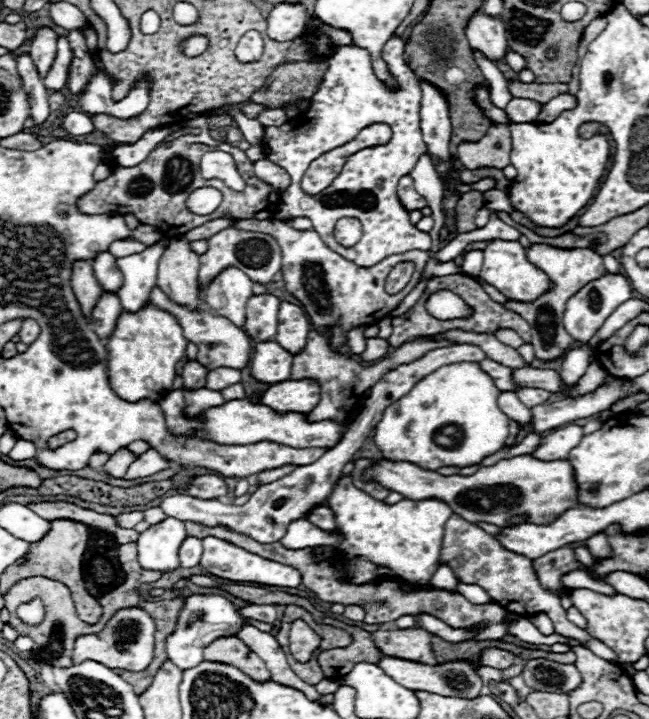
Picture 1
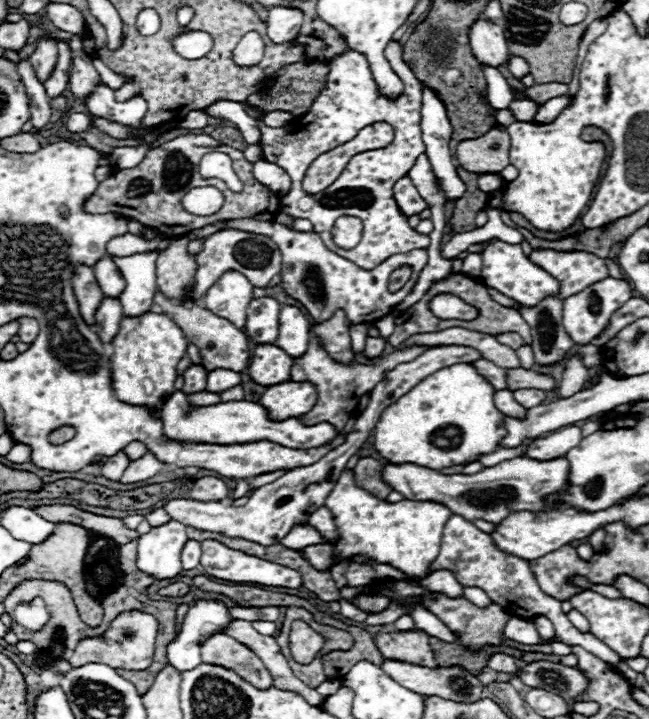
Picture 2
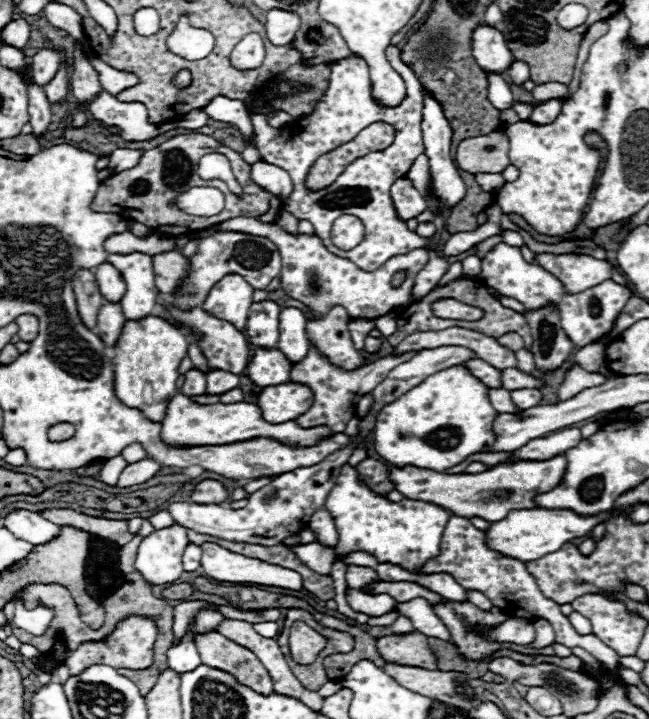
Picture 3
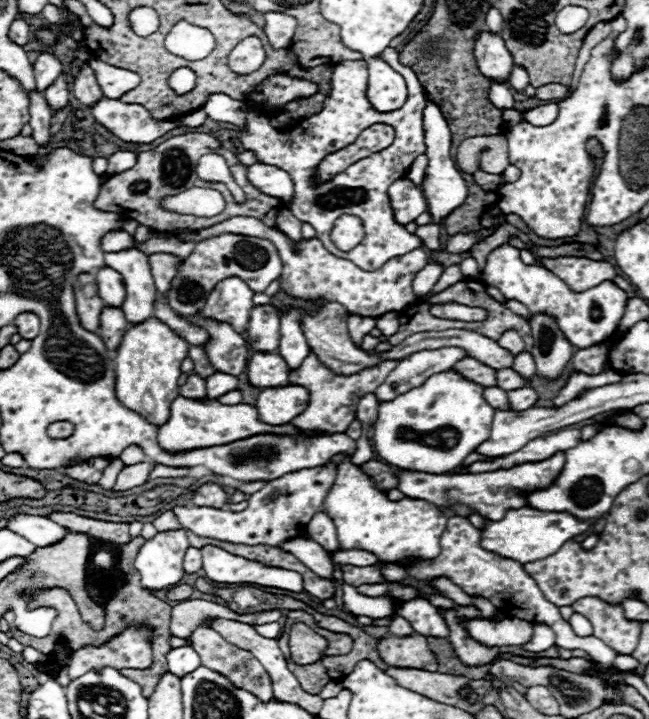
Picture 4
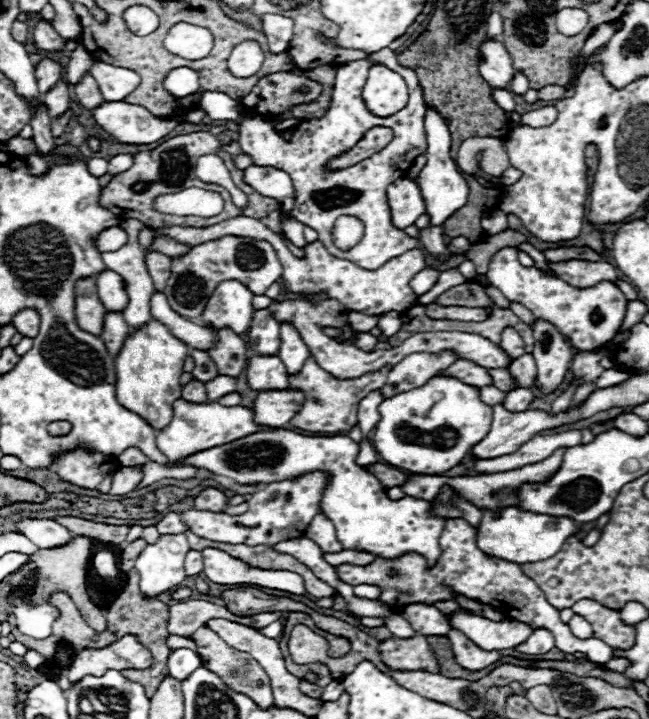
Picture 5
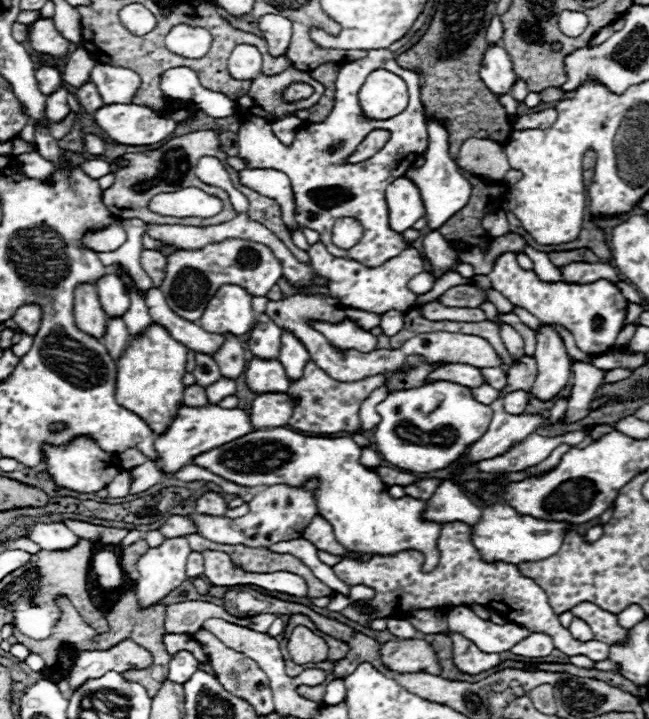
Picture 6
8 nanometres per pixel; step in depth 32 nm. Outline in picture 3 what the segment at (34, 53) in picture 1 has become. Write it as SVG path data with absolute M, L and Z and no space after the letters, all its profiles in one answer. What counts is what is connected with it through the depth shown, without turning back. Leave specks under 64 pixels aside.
M46 44L30 60L30 66L32 66L32 72L34 72L34 80L40 86L48 84L52 80L52 76L56 74L58 64L60 64L60 56L58 56L56 48L52 44Z

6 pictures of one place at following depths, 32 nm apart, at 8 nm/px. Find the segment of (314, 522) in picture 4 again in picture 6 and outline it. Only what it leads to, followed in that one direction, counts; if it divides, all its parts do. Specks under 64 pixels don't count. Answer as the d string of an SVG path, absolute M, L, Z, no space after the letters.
M316 515L314 520L308 524L308 528L302 532L302 538L312 540L312 544L318 550L324 550L330 554L344 554L346 552L334 538L332 526L319 515Z

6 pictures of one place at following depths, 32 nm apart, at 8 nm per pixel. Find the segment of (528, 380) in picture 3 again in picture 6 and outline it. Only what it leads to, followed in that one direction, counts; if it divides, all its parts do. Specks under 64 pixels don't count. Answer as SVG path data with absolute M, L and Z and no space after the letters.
M484 368L484 378L488 380L488 384L496 390L504 390L508 384L508 374L502 368Z

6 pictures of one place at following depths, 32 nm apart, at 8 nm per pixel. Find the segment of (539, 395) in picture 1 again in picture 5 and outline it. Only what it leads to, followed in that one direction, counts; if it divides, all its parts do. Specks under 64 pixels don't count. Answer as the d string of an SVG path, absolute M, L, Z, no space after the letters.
M516 388L506 394L506 408L510 412L524 412L524 408L530 406L530 402L536 398L536 394L530 388Z

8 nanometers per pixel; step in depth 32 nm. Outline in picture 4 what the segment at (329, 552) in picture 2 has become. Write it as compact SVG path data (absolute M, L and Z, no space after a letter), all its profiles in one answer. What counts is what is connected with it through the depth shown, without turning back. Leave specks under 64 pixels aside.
M296 538L296 540L290 540L290 542L282 542L280 548L294 554L304 566L308 566L318 576L332 580L332 570L334 570L334 564L330 560L332 552L326 552L318 542Z

